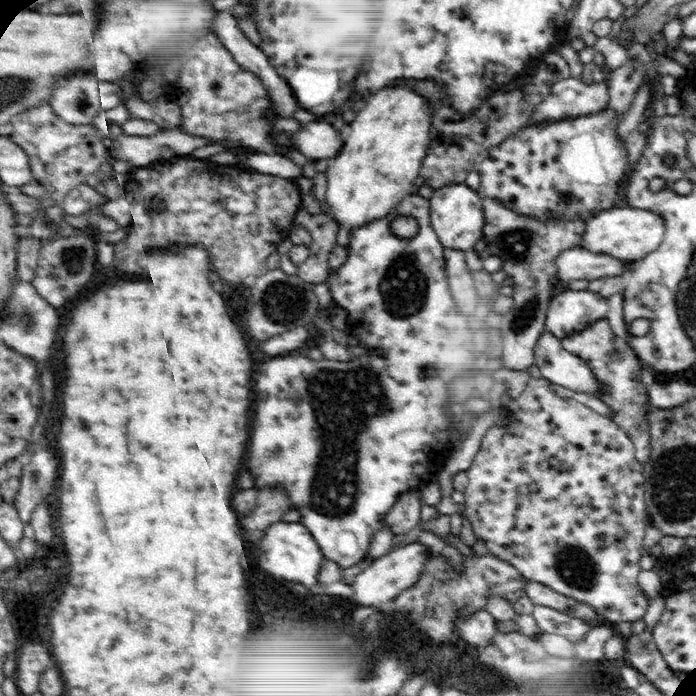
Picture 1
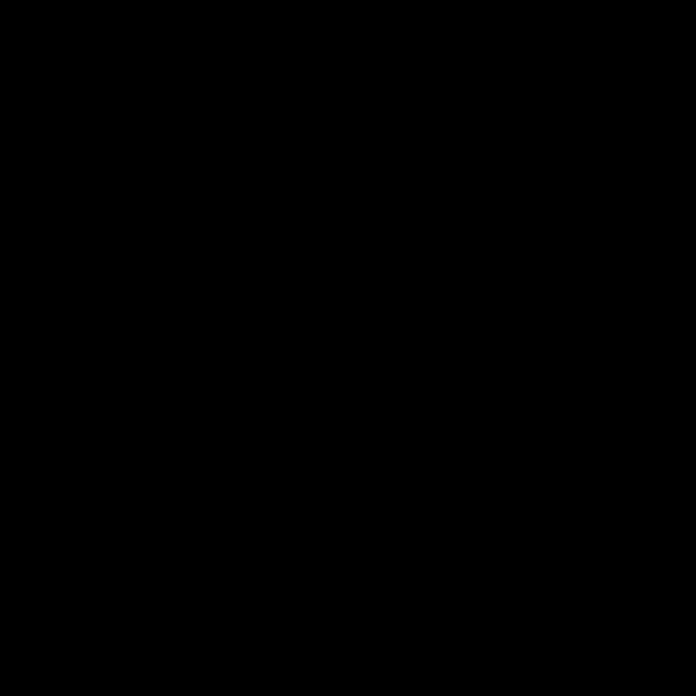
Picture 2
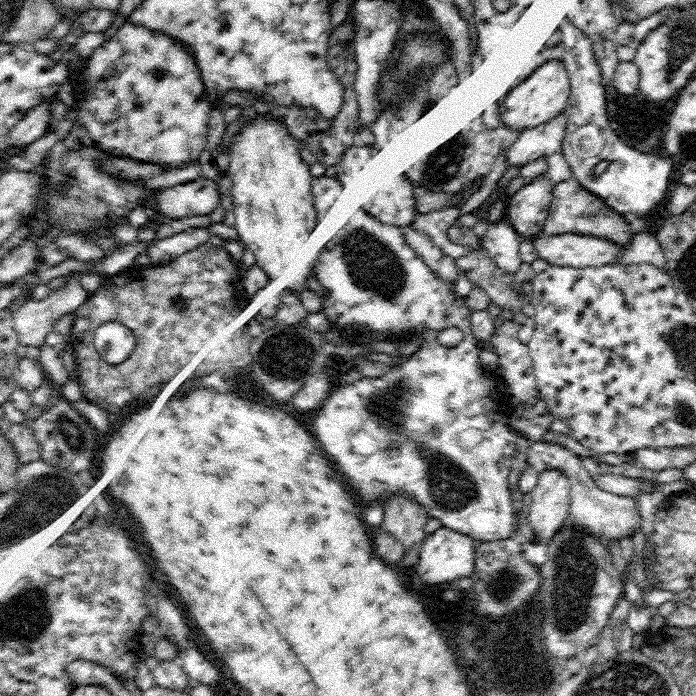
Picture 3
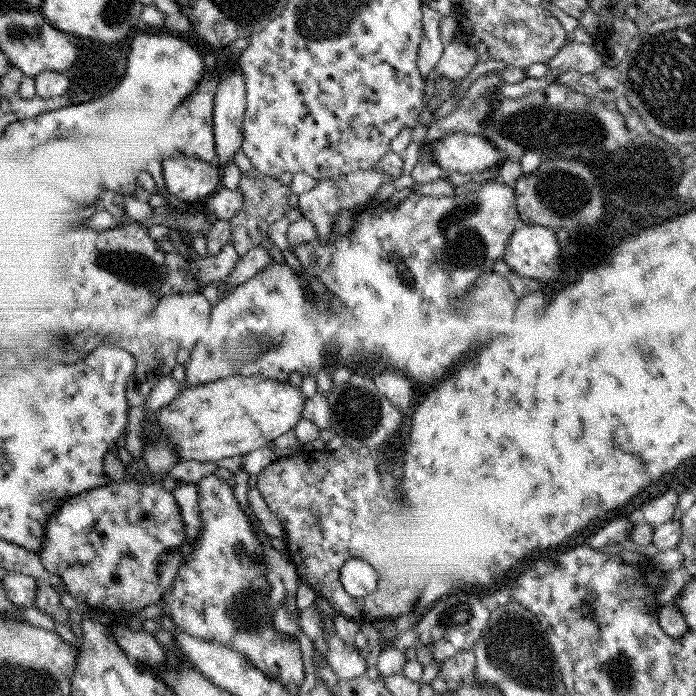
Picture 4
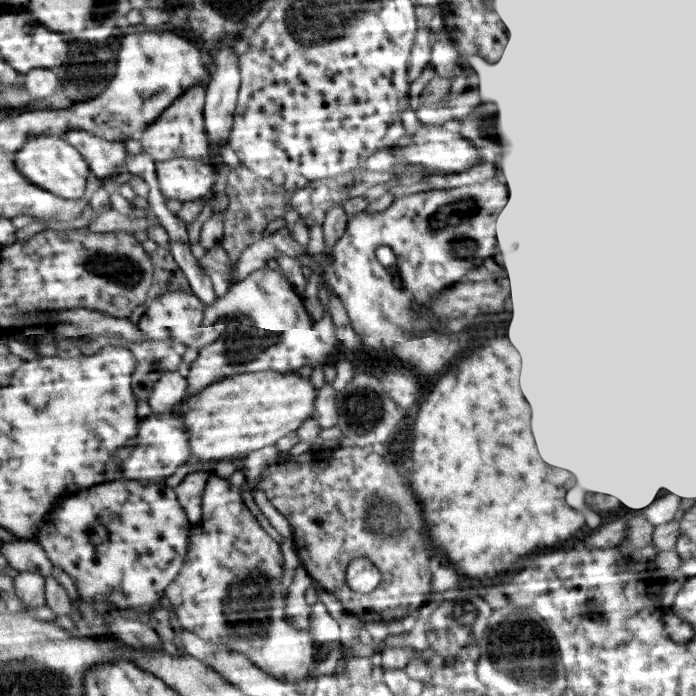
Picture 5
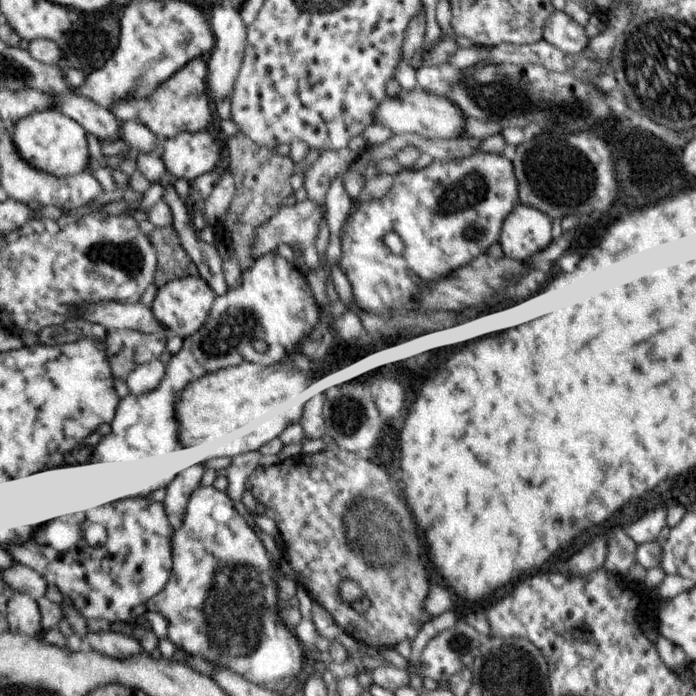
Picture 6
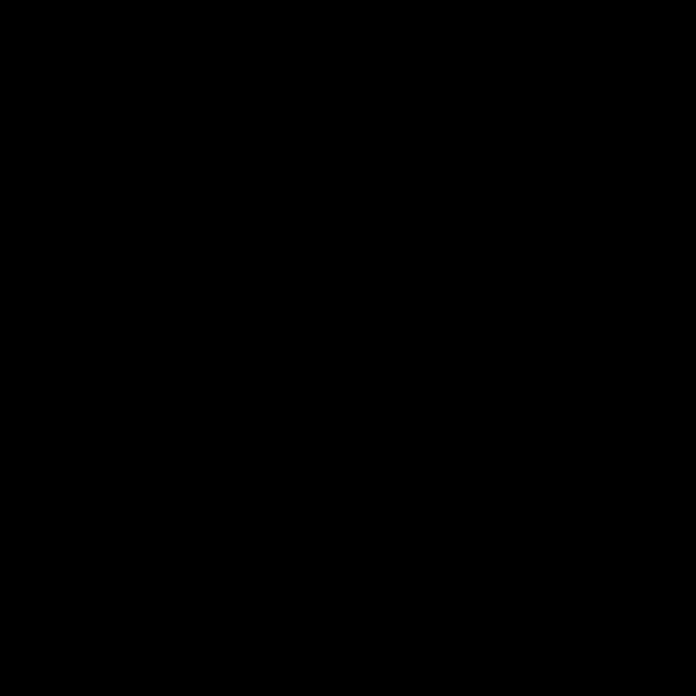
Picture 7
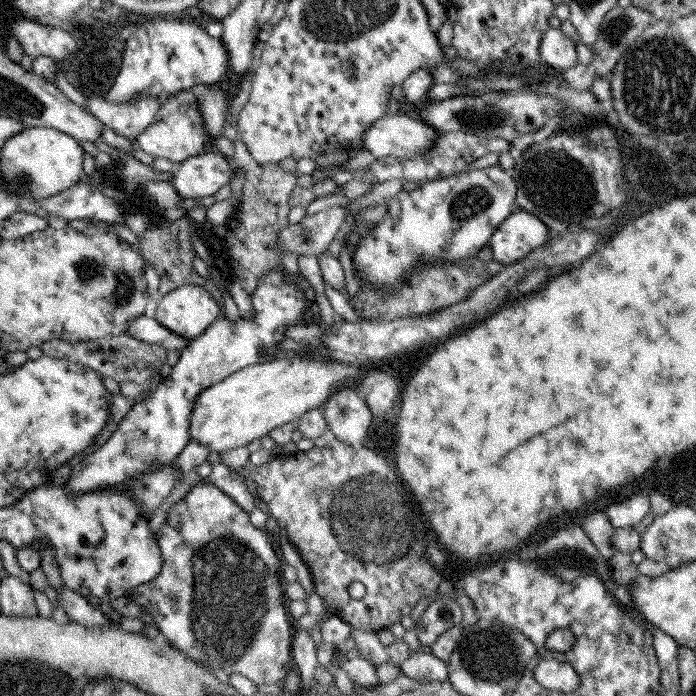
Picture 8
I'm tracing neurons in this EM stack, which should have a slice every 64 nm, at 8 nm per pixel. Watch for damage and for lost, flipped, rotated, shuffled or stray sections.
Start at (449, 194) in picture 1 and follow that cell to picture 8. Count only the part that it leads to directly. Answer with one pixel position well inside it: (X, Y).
(187, 312)

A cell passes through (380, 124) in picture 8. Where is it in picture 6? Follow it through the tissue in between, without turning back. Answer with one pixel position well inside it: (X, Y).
(431, 116)

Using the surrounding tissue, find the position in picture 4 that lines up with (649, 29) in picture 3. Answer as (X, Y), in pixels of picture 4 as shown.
(5, 65)

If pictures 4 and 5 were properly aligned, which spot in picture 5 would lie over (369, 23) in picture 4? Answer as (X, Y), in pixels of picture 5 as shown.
(362, 24)

